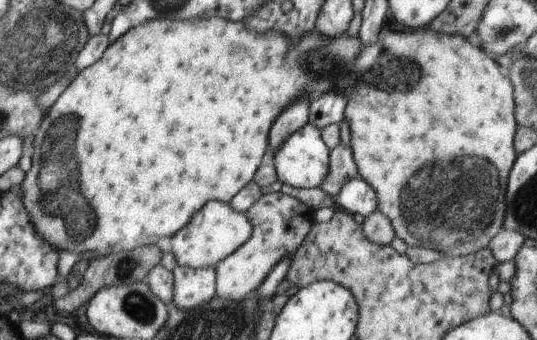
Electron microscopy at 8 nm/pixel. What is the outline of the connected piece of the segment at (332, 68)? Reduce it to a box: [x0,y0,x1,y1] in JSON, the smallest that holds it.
[19,16,518,257]

